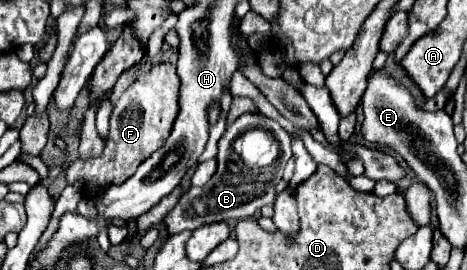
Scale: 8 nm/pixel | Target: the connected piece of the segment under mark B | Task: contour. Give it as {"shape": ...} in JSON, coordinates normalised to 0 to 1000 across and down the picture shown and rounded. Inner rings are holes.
{"shape":[[[518,422],[514,437],[505,437],[501,459],[493,459],[484,474],[480,504],[467,526],[467,578],[463,578],[467,585],[467,630],[463,630],[463,644],[433,696],[407,689],[407,704],[355,793],[351,837],[355,837],[360,867],[385,867],[390,852],[420,852],[424,837],[437,837],[441,822],[458,822],[458,815],[527,815],[527,807],[544,800],[544,785],[557,778],[561,763],[587,756],[591,681],[604,667],[604,637],[612,622],[612,600],[625,585],[625,556],[621,556],[617,489],[600,481],[600,474],[582,474],[582,467],[591,467],[591,459],[582,444],[557,430],[557,422]],[[544,467],[565,467],[565,474],[582,481],[587,511],[600,533],[600,570],[595,570],[595,585],[587,585],[587,600],[578,600],[578,622],[535,622],[497,556],[497,519],[510,511],[522,481],[544,474]]]}

